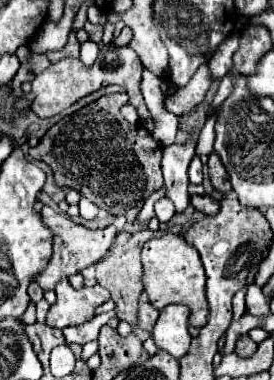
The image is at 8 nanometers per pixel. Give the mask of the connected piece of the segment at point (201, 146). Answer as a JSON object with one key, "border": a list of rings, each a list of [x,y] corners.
{"border":[[[221,106],[216,109],[212,116],[206,119],[205,125],[202,128],[199,138],[198,145],[196,145],[196,155],[209,156],[213,152],[213,144],[215,141],[215,123],[220,112]]]}

